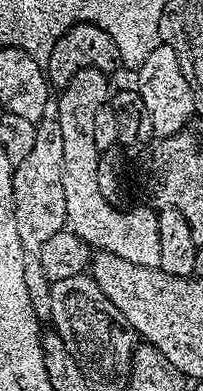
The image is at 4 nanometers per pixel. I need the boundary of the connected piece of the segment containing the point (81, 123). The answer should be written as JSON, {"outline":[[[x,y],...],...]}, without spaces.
{"outline":[[[96,68],[80,69],[69,80],[69,84],[59,89],[54,100],[54,113],[62,126],[62,188],[66,194],[67,227],[93,249],[118,254],[126,262],[134,262],[134,266],[143,268],[159,268],[161,243],[159,242],[159,218],[154,208],[141,207],[140,212],[119,212],[121,209],[102,198],[102,190],[98,190],[98,162],[102,151],[94,142],[94,114],[105,107],[110,100],[109,77]]]}

